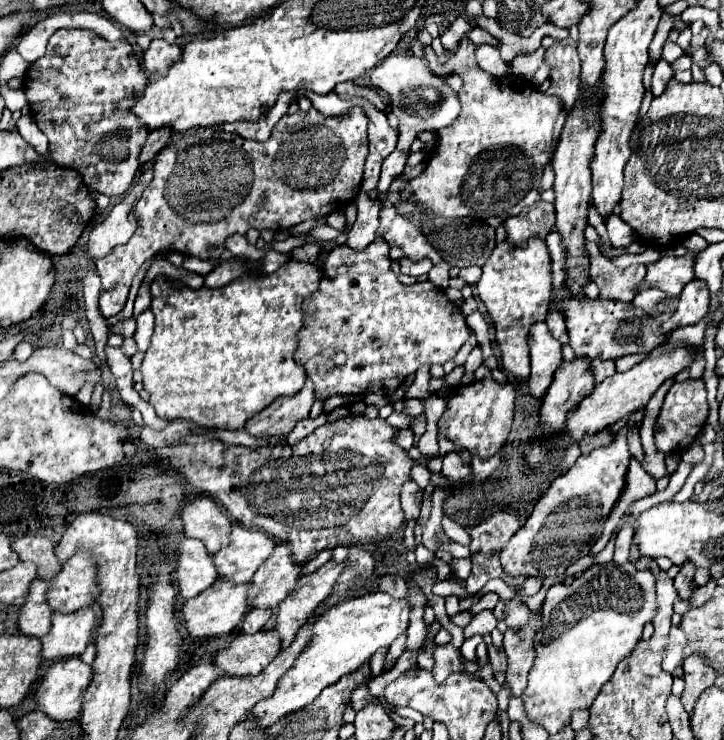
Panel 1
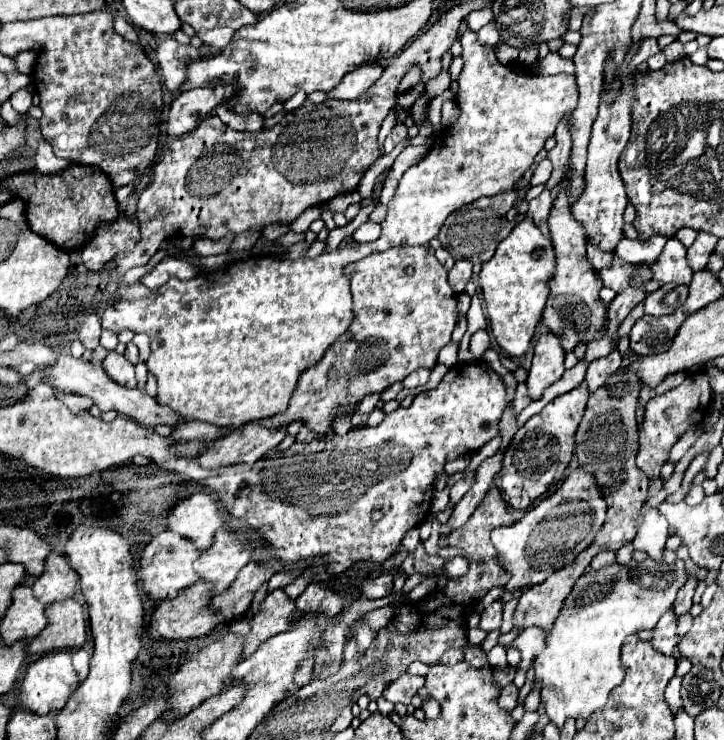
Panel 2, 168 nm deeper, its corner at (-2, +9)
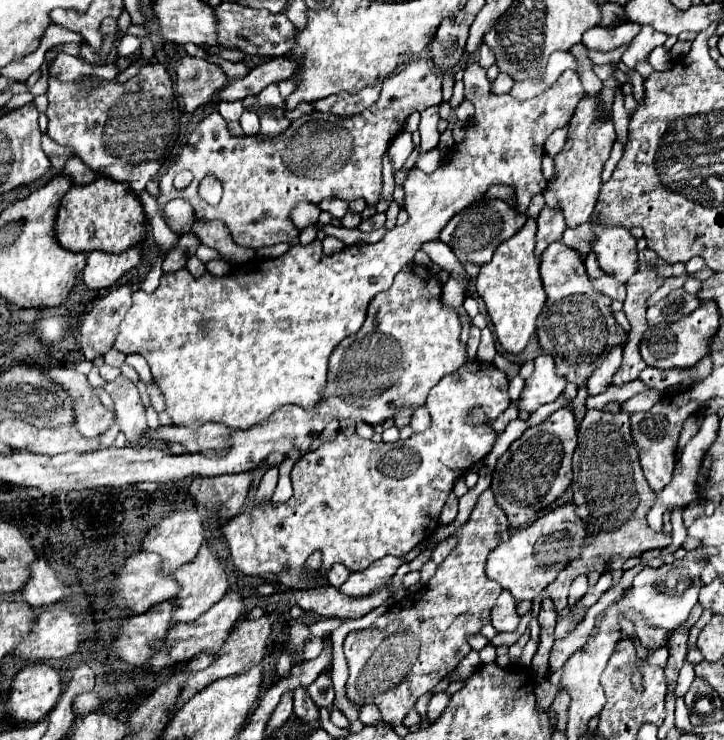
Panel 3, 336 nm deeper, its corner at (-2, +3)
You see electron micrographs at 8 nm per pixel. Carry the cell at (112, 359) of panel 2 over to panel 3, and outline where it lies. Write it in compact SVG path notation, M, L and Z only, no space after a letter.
M121 375L115 381L109 381L105 385L105 391L113 399L119 429L123 431L129 445L137 444L148 426L145 408L136 385L133 385L125 375Z

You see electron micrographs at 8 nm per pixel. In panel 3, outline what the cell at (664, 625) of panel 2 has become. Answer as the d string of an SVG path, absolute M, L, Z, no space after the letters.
M635 617L633 621L635 625L635 633L637 637L641 639L641 643L649 649L659 649L665 645L667 641L667 631L665 629L655 629L655 627L649 627L647 621L643 621L643 617Z

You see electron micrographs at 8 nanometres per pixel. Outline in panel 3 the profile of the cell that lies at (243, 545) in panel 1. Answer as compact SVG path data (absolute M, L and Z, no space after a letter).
M205 545L199 549L195 561L181 565L175 573L173 573L175 581L179 583L179 593L175 595L175 623L187 623L187 621L195 621L195 617L203 615L207 609L211 609L211 605L215 605L229 589L229 575L225 573L221 561L215 557L215 553Z

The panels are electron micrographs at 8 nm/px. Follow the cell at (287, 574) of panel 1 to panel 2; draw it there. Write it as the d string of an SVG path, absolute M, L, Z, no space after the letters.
M249 561L239 571L235 583L221 595L215 595L215 599L211 601L213 607L219 607L219 611L223 613L225 619L245 613L255 597L255 591L261 587L261 583L269 581L271 575L273 575L273 569L267 563Z

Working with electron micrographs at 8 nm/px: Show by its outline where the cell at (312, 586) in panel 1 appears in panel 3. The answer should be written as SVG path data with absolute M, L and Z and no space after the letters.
M261 617L257 621L241 621L225 639L223 647L219 649L217 657L211 661L211 665L203 671L197 671L191 681L187 681L187 685L183 685L183 693L179 693L179 705L183 705L183 701L191 699L195 693L199 693L201 689L205 689L207 685L211 685L211 681L235 675L235 673L243 673L243 669L249 669L251 665L257 665L263 659L263 651L265 645L269 641L271 635L271 621L269 617Z

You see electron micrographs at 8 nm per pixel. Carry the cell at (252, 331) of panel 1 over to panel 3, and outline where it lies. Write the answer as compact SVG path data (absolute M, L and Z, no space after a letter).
M471 63L465 67L465 75L463 75L463 83L465 83L465 99L471 101L475 105L475 123L469 125L467 129L467 139L463 139L457 149L449 155L449 161L445 161L435 173L427 175L423 171L415 171L413 175L409 175L409 179L405 181L405 211L409 213L409 221L401 227L395 227L391 231L385 233L383 241L379 243L371 243L371 245L351 245L351 247L345 247L343 251L335 253L335 255L325 255L323 249L321 249L321 243L319 241L313 241L311 245L293 245L285 255L277 257L277 259L271 259L271 261L259 261L255 263L255 266L248 264L245 267L231 268L230 272L223 277L217 277L217 275L211 275L211 273L203 273L201 277L193 277L187 269L181 269L181 271L175 271L175 273L167 273L161 277L161 285L157 291L153 293L145 293L145 291L135 291L133 293L133 305L131 309L127 311L125 319L121 321L121 327L119 327L119 335L117 335L117 341L115 341L115 349L123 351L125 355L129 353L141 353L149 367L151 367L151 373L153 373L153 381L157 383L157 387L161 389L163 397L165 397L165 403L167 403L167 413L171 415L173 423L175 425L185 425L185 427L193 427L197 429L199 425L205 425L205 423L223 423L231 429L249 429L253 425L259 425L261 421L267 421L271 417L273 411L277 411L279 407L283 405L299 405L307 411L311 411L317 401L323 397L323 389L325 389L325 379L327 379L327 359L331 355L331 351L349 335L355 335L365 317L367 317L367 305L369 301L389 289L393 285L393 277L399 273L399 269L403 269L403 265L407 263L413 263L413 255L421 249L421 245L425 241L435 241L439 237L439 231L443 229L443 225L459 211L463 211L467 205L475 203L475 201L481 201L483 199L483 193L491 187L491 185L509 185L517 191L517 197L519 197L518 211L525 213L529 207L530 201L537 193L541 193L547 185L543 173L541 173L541 159L543 159L543 143L545 139L559 127L565 127L571 119L571 113L575 111L575 105L583 99L583 85L579 81L579 75L575 71L565 71L557 83L533 97L533 99L527 99L527 101L519 101L519 99L513 99L511 95L493 95L491 93L491 81L487 79L485 75L485 69L479 67L479 63Z

